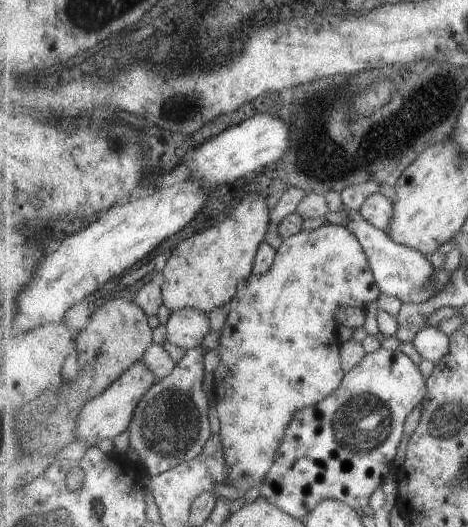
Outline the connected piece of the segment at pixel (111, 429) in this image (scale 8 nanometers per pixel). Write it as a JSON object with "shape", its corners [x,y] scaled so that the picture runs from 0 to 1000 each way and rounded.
{"shape":[[[299,683],[291,687],[267,710],[259,712],[222,746],[192,759],[173,780],[162,816],[165,833],[188,841],[188,848],[205,846],[214,833],[244,833],[256,822],[265,822],[284,801],[295,767],[316,746],[316,740],[338,723],[335,712],[318,698],[318,693]]]}

